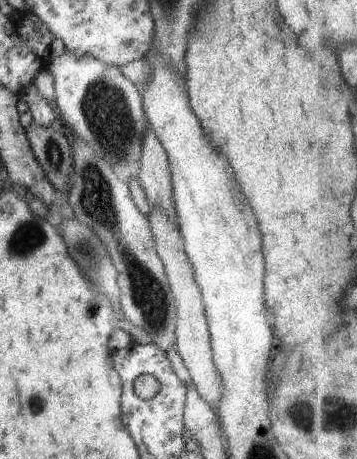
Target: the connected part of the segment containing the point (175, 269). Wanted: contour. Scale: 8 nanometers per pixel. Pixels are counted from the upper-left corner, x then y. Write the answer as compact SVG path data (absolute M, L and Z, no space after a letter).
M150 207L148 221L159 259L162 259L163 265L165 265L168 283L175 299L175 307L177 307L175 348L190 373L197 393L203 397L203 401L207 401L212 408L215 408L217 401L221 399L223 385L221 385L219 373L217 373L215 363L213 363L208 321L204 313L204 303L199 286L194 278L191 262L185 253L183 235L181 235L177 221L169 219L169 215L165 215L165 211L159 209L159 207Z

